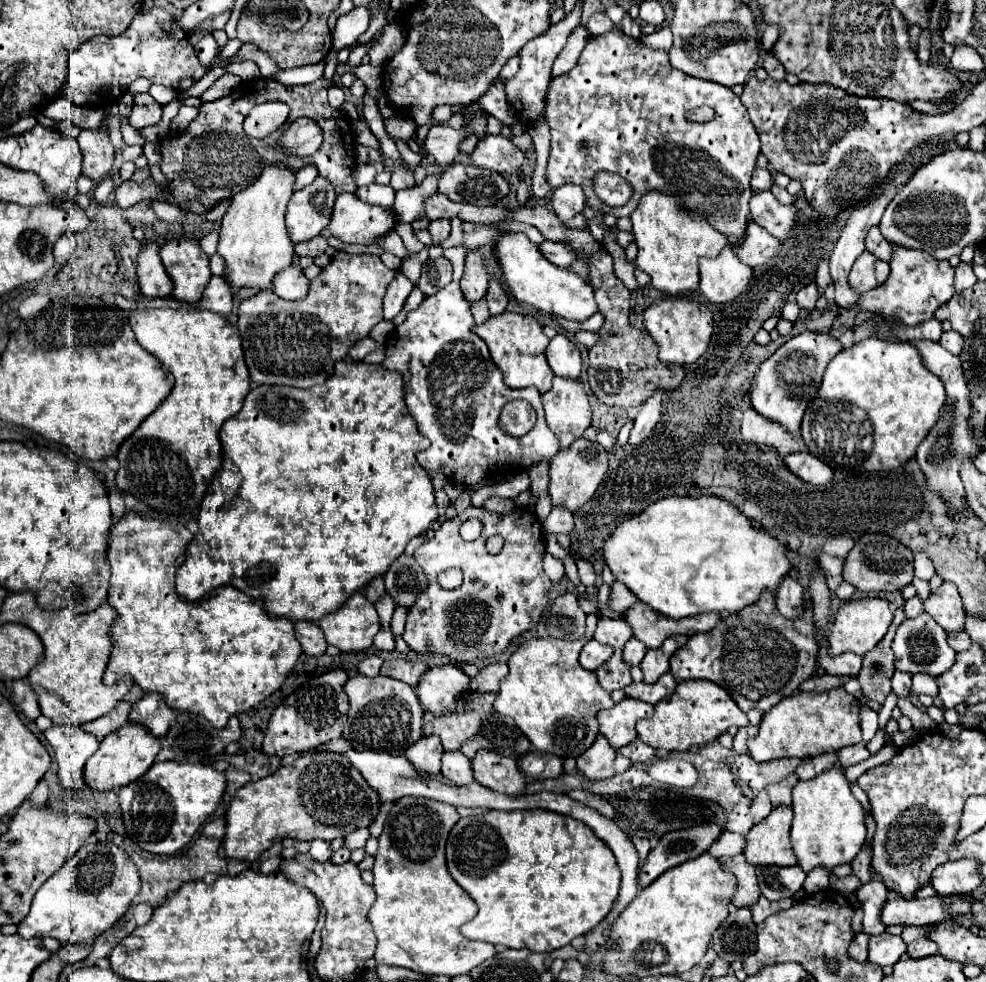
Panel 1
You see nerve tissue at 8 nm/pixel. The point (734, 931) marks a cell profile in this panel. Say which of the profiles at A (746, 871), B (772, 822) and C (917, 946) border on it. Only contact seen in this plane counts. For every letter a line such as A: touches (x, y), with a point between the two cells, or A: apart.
A: touches (741, 907)
B: apart
C: apart

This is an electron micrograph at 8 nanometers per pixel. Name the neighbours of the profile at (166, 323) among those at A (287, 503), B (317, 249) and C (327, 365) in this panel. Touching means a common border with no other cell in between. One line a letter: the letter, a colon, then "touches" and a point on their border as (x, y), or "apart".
A: touches (221, 445)
B: apart
C: touches (243, 352)

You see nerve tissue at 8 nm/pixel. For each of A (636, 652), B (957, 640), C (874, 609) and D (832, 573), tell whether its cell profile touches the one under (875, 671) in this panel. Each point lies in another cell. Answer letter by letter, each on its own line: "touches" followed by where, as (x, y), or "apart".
A: apart
B: apart
C: touches (883, 635)
D: apart

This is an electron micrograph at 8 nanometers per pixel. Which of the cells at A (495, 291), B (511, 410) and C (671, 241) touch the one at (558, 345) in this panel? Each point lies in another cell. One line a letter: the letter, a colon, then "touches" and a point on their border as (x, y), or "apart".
A: apart
B: apart
C: apart

